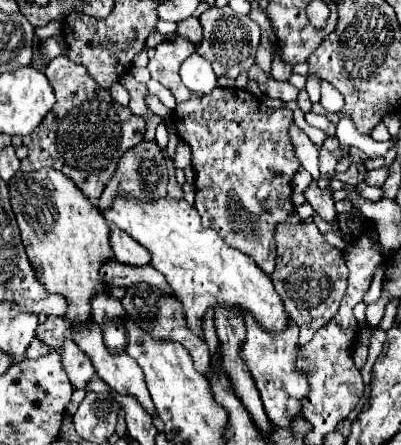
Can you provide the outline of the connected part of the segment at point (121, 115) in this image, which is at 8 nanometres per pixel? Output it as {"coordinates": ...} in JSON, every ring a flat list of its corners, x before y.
{"coordinates":[[64,54,46,66,46,76,54,88,56,104,40,122,40,128,24,138,30,150,24,168,28,168,26,172,44,166,56,168,72,178,84,196,96,200,114,174,122,154,144,138,146,120,132,114,128,106,112,100,108,90,100,88,80,64]]}

